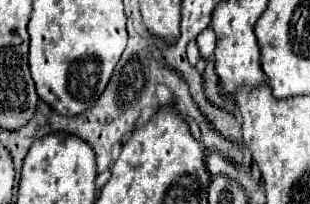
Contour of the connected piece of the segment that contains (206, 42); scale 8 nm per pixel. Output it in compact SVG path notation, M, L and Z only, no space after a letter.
M207 27L205 31L199 33L197 45L199 45L201 59L211 59L213 57L213 51L215 51L215 33L213 33L211 27Z

